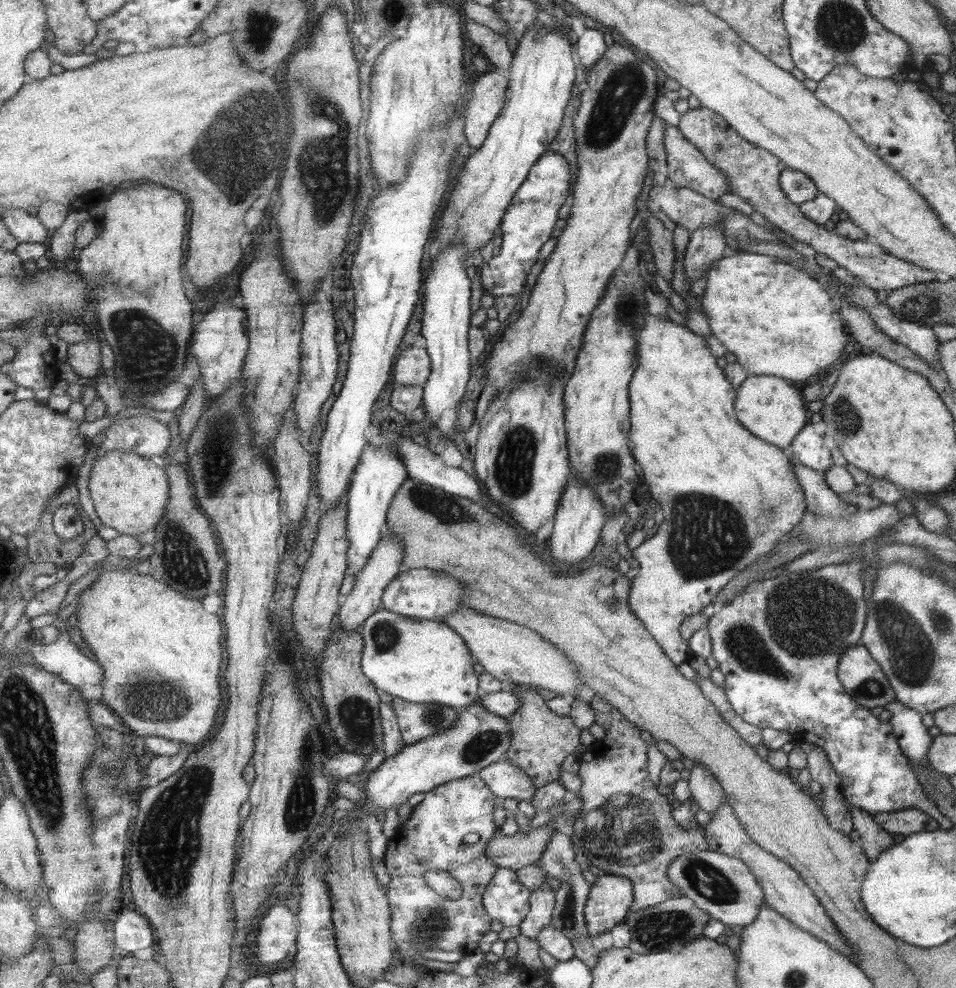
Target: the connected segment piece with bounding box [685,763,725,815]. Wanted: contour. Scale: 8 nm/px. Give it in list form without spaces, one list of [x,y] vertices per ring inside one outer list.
[[[693,763],[687,776],[690,796],[701,810],[712,815],[724,799],[724,792],[715,777],[699,763]]]

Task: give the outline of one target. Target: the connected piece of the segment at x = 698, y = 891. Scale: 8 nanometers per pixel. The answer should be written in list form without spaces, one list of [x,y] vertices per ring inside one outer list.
[[[708,848],[685,852],[679,858],[673,858],[673,862],[668,864],[667,877],[680,891],[681,897],[691,900],[711,919],[727,924],[735,930],[754,921],[761,903],[767,905],[763,899],[763,890],[747,864]]]

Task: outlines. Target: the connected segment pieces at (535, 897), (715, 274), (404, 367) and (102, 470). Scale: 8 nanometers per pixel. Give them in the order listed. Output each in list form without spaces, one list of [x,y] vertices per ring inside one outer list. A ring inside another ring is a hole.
[[[541,860],[535,865],[543,870],[544,882],[537,890],[532,891],[531,910],[520,924],[520,930],[523,935],[531,940],[537,940],[541,932],[545,930],[548,924],[552,924],[552,914],[556,905],[556,892],[553,892],[549,884],[545,883],[548,873],[542,866]]]
[[[736,252],[713,262],[706,275],[701,308],[708,318],[712,336],[718,338],[735,355],[735,361],[748,368],[751,375],[805,382],[809,376],[819,376],[829,368],[847,344],[847,334],[843,332],[841,318],[837,314],[839,310],[821,283],[801,269],[769,255]]]
[[[411,346],[397,358],[393,372],[396,385],[424,387],[432,373],[432,358],[427,348]]]
[[[107,451],[91,469],[88,485],[96,514],[121,535],[137,536],[153,530],[163,518],[170,497],[168,471],[151,460],[129,451]]]

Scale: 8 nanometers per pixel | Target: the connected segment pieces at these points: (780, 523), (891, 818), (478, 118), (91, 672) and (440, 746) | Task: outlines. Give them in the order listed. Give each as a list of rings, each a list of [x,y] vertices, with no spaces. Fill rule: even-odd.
[[[644,312],[644,321],[640,331],[636,334],[636,353],[637,370],[633,375],[630,384],[630,402],[632,403],[632,429],[630,432],[629,444],[632,448],[632,455],[642,470],[642,482],[648,487],[655,502],[661,506],[663,520],[660,525],[653,525],[651,528],[644,528],[644,541],[638,548],[633,550],[633,557],[638,561],[638,575],[632,578],[631,597],[629,597],[629,607],[633,610],[633,615],[641,620],[641,624],[648,630],[649,635],[660,644],[661,651],[665,652],[668,659],[675,665],[685,663],[687,660],[687,642],[681,640],[677,626],[683,616],[693,615],[703,611],[705,604],[711,603],[713,597],[717,596],[719,588],[729,582],[729,578],[736,577],[747,565],[756,561],[757,556],[765,554],[767,550],[773,548],[777,540],[783,540],[787,537],[790,530],[800,522],[801,515],[805,512],[806,504],[804,501],[803,490],[800,489],[796,474],[793,474],[790,465],[789,454],[780,447],[773,446],[773,443],[766,443],[764,439],[753,435],[737,418],[735,413],[736,393],[732,384],[723,378],[722,368],[717,368],[712,351],[709,350],[704,337],[693,334],[685,326],[674,323],[667,317],[660,319]]]
[[[915,808],[882,812],[871,816],[889,834],[907,835],[919,831],[931,831],[936,825],[929,815]]]
[[[485,71],[472,88],[472,99],[466,106],[464,134],[468,144],[481,148],[489,137],[493,124],[506,106],[510,79]]]
[[[63,632],[59,640],[51,644],[41,644],[35,640],[35,645],[31,647],[31,656],[44,670],[56,674],[71,686],[102,686],[102,664],[99,661],[93,662],[89,656],[85,656],[79,644],[75,644],[68,633]]]
[[[480,704],[469,706],[459,714],[459,721],[451,730],[427,738],[386,757],[375,770],[370,771],[364,787],[364,809],[379,814],[383,808],[391,810],[401,806],[419,792],[428,793],[437,786],[479,773],[486,766],[505,759],[512,745],[509,720],[493,715]]]

